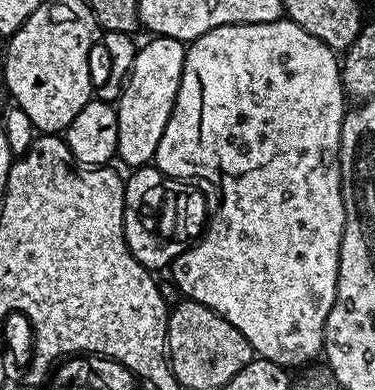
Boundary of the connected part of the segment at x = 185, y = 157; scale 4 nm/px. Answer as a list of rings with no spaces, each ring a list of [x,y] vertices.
[[[285,18],[276,22],[263,24],[229,24],[216,30],[208,30],[200,38],[189,41],[184,58],[184,74],[180,78],[180,90],[176,94],[176,102],[172,114],[168,118],[168,126],[164,126],[164,134],[160,138],[160,146],[156,146],[153,167],[159,168],[165,176],[173,180],[181,180],[199,184],[206,191],[206,196],[214,200],[214,217],[210,220],[210,229],[202,236],[199,244],[191,243],[177,256],[170,265],[169,275],[174,275],[174,284],[183,293],[185,299],[195,300],[211,308],[220,318],[224,318],[254,348],[261,359],[276,362],[291,370],[301,369],[315,359],[314,356],[323,351],[324,330],[328,322],[328,314],[332,310],[332,302],[336,302],[336,286],[338,285],[338,259],[340,258],[340,242],[344,234],[344,198],[342,197],[342,171],[338,165],[340,150],[340,134],[342,120],[348,111],[348,97],[342,90],[342,70],[339,57],[320,38],[312,38],[308,30],[300,30],[296,22]]]

